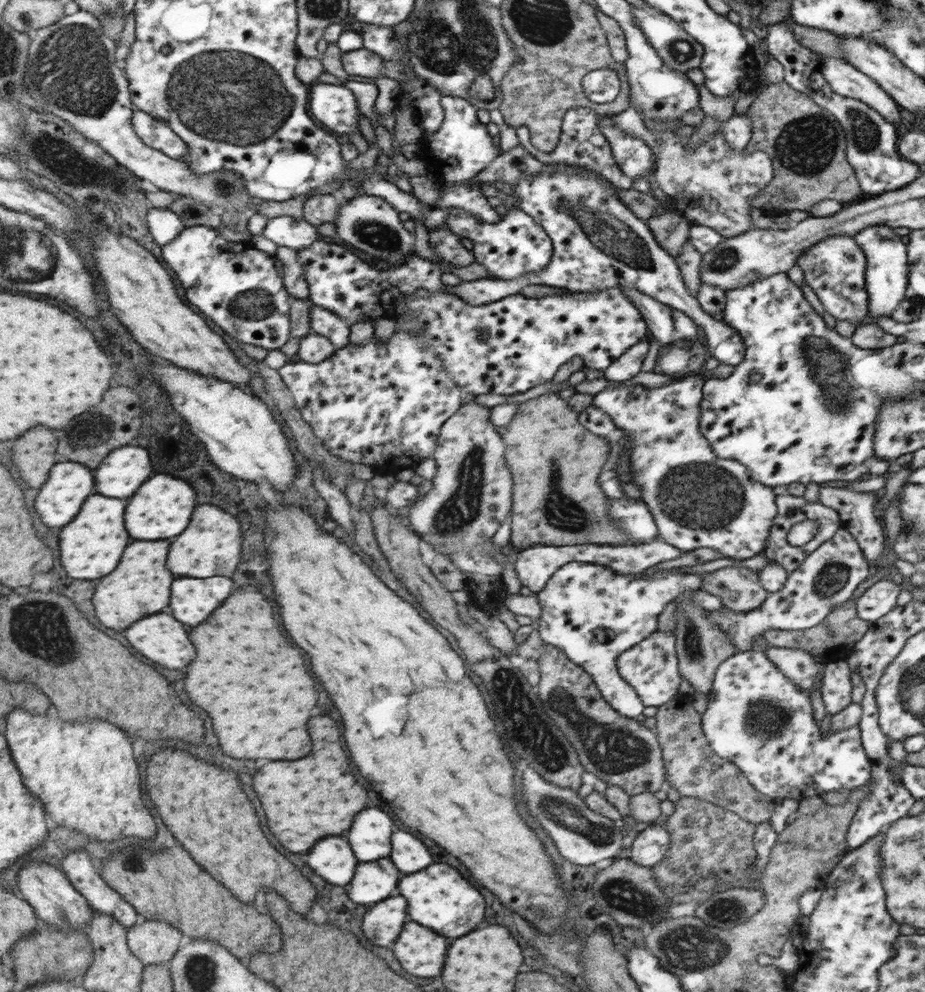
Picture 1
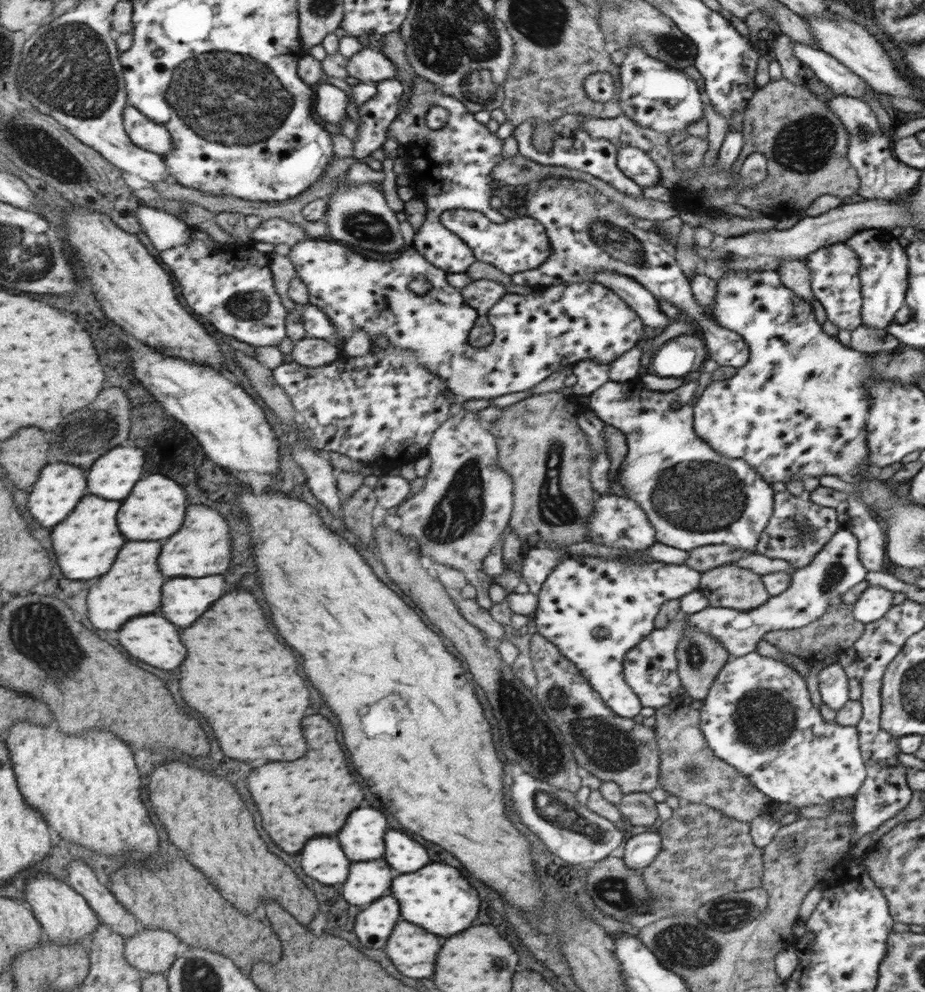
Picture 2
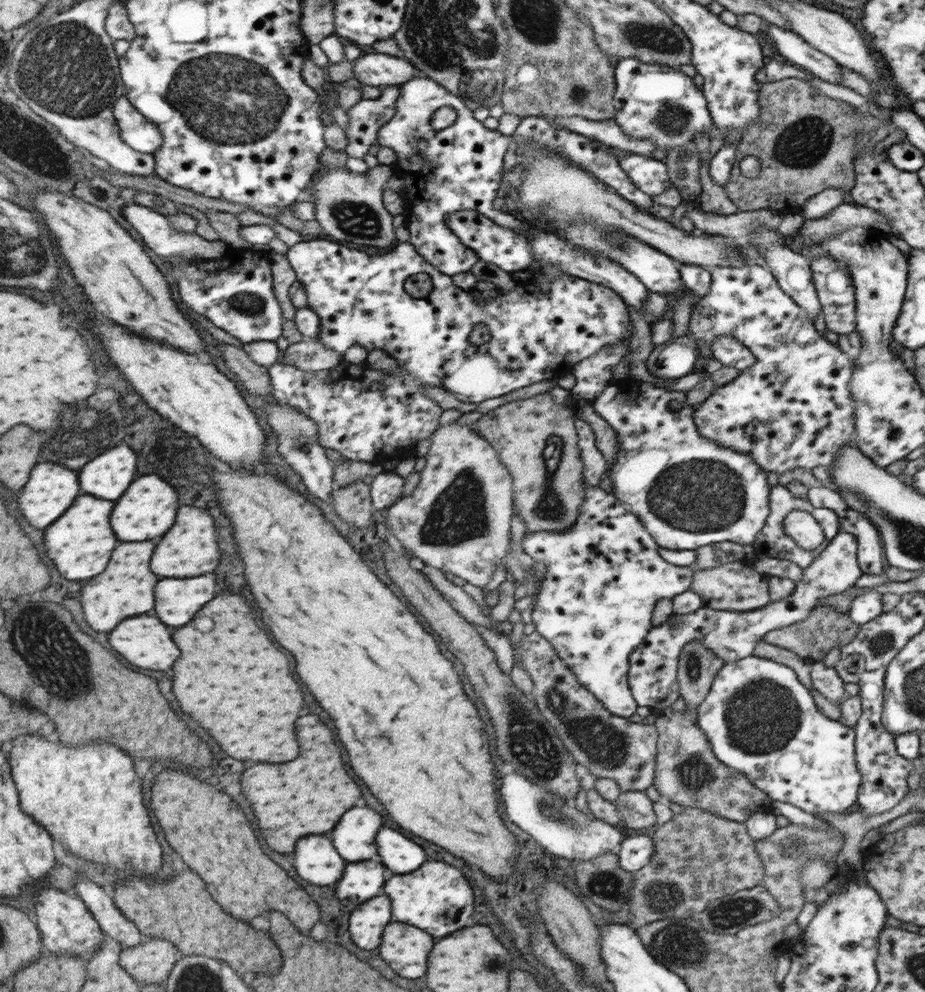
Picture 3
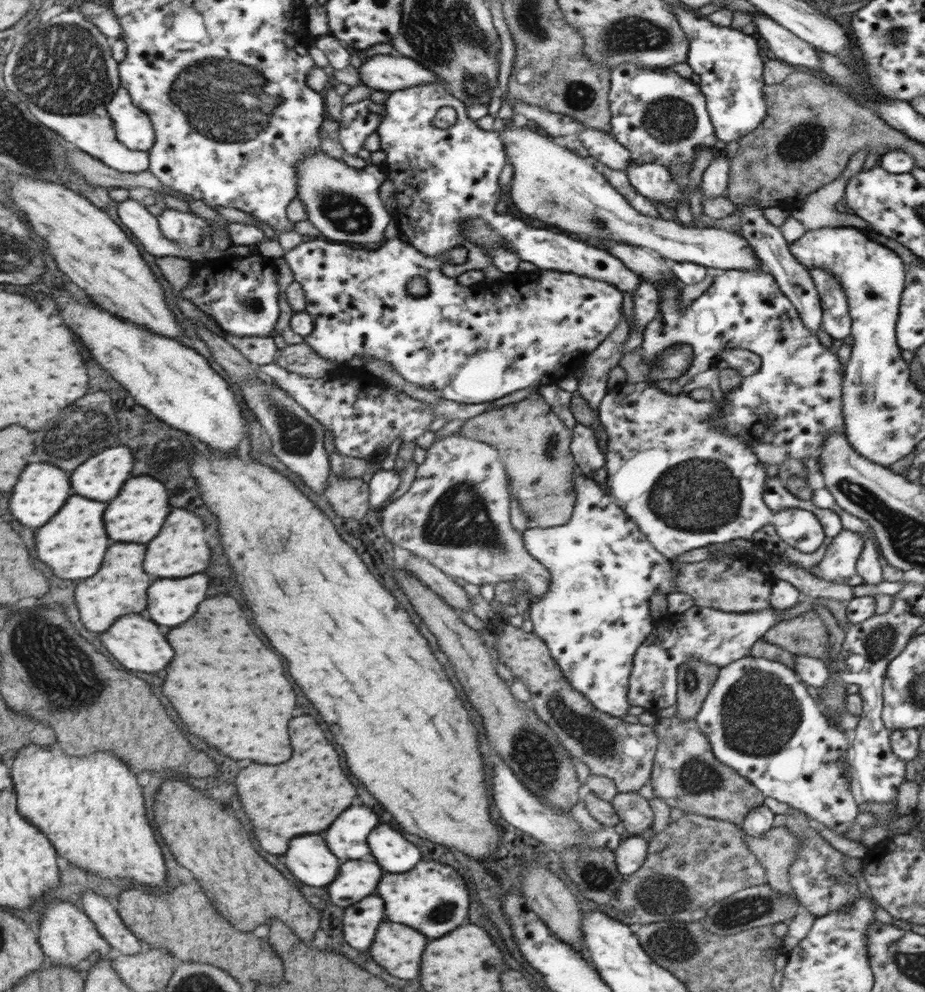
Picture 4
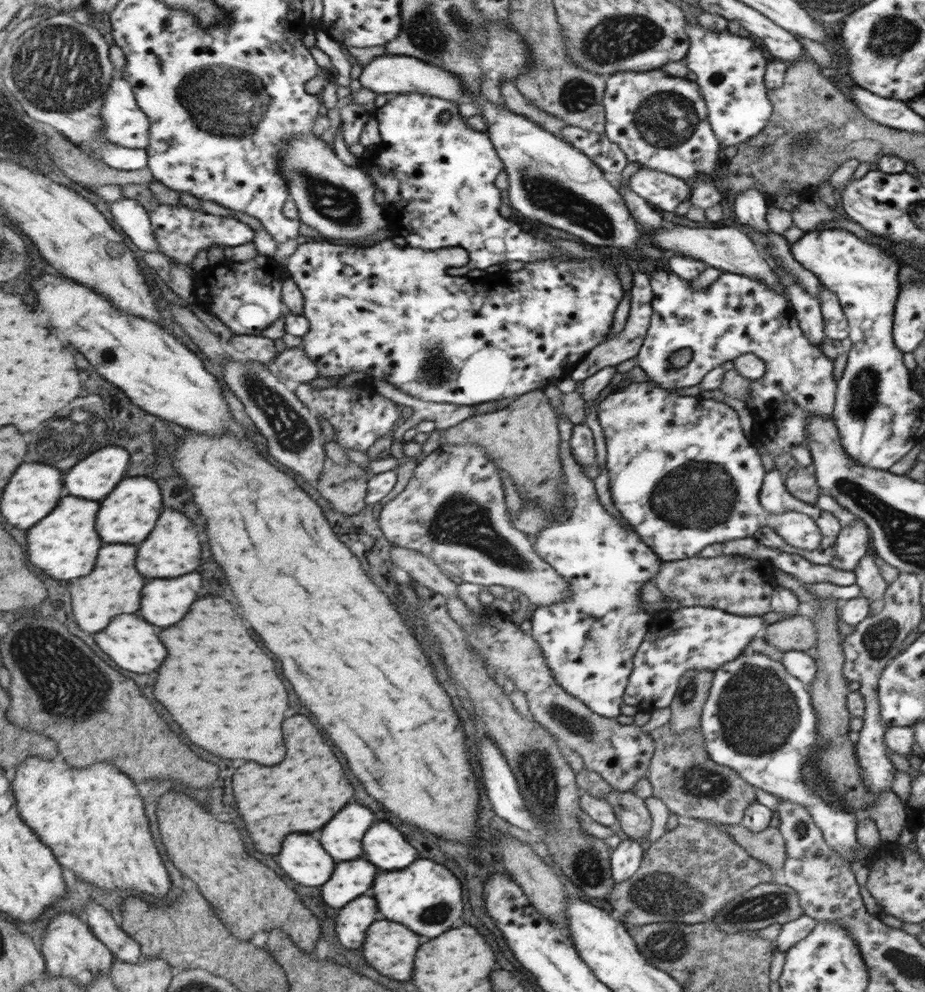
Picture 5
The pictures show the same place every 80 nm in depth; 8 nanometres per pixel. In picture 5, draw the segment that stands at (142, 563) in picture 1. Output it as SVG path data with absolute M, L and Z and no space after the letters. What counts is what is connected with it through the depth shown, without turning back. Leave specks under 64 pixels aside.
M109 544L101 550L97 558L97 570L85 578L77 578L73 592L73 612L77 624L87 632L101 632L109 626L111 618L117 614L133 614L141 608L141 590L147 582L135 568L137 562L137 546L129 544Z

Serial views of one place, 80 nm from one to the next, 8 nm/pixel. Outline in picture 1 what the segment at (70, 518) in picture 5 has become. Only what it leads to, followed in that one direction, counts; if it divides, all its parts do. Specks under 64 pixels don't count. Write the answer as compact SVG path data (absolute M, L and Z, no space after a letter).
M101 494L91 496L81 508L81 514L61 530L61 560L71 578L95 580L111 574L125 552L125 548L135 542L125 528L125 500L105 498Z

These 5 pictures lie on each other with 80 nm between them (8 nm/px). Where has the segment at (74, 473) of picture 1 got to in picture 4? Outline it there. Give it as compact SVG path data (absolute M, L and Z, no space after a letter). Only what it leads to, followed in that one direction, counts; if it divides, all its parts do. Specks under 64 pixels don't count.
M45 462L29 464L29 470L21 474L17 494L13 494L11 498L11 512L23 526L41 528L43 524L49 522L49 518L53 518L65 506L67 498L73 494L75 492L71 490L71 472L65 474L61 468L45 464Z

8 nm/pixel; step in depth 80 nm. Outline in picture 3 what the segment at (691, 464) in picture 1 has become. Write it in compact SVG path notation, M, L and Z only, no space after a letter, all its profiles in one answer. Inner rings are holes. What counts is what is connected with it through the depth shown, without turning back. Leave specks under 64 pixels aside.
M625 378L617 382L611 382L603 390L600 396L590 402L592 409L601 417L613 431L616 433L615 439L618 446L615 460L610 464L608 477L612 486L612 494L623 504L628 506L628 511L632 512L638 519L642 527L651 535L656 546L667 550L696 550L701 546L715 545L718 542L729 541L741 546L753 545L755 535L759 532L766 523L767 515L769 514L768 494L769 486L765 482L765 472L760 469L760 466L749 455L719 446L711 439L705 438L699 434L696 429L696 424L691 420L694 416L693 406L685 404L685 391L681 390L666 390L665 388L654 387L649 382L640 382L635 379ZM669 402L679 402L677 408L671 408Z

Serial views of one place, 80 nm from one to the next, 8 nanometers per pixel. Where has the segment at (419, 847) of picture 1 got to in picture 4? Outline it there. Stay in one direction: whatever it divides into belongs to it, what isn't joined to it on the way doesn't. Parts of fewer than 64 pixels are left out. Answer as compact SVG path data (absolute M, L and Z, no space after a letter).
M385 824L377 826L377 834L373 834L369 842L373 842L373 858L377 858L387 872L407 872L421 858L411 842Z

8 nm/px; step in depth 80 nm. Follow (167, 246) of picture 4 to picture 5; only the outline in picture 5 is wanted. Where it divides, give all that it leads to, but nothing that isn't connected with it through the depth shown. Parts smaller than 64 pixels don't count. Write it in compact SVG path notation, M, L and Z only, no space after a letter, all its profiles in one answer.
M123 197L109 206L112 220L139 249L160 252L151 226L151 213L138 200Z

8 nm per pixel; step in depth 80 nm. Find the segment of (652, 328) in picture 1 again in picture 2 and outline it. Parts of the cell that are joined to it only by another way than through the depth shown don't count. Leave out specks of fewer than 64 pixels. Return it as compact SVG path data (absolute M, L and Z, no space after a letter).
M600 270L596 274L596 282L601 286L610 288L616 292L640 317L645 326L663 329L671 323L659 306L659 301L653 297L643 286L631 278L622 274L610 273L608 270Z

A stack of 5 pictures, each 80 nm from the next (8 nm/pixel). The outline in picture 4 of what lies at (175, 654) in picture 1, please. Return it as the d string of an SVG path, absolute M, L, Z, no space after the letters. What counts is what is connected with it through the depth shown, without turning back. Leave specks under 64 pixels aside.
M129 614L113 626L113 630L101 634L101 642L111 650L111 654L125 664L131 670L141 670L141 672L159 672L169 666L169 662L175 658L175 652L171 644L167 642L167 632L169 628L155 624L153 620L145 620L141 614Z

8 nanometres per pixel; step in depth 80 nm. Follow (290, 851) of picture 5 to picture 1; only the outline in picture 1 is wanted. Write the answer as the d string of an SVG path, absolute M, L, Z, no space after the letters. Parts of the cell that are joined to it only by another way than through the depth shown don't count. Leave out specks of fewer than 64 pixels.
M339 836L317 842L309 850L307 858L307 864L331 884L349 884L355 870L355 858L349 850L349 842Z

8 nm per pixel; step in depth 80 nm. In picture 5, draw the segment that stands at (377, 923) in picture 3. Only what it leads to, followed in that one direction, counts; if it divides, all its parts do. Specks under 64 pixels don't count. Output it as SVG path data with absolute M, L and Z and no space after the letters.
M369 896L357 898L357 902L349 902L339 911L337 917L336 934L340 944L349 949L357 949L363 942L365 928L377 920L377 906L375 900Z

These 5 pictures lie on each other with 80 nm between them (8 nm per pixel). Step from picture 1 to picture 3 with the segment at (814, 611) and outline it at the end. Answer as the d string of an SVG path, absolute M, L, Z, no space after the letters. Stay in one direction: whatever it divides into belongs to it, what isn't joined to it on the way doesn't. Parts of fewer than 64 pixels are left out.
M839 531L831 541L822 545L818 556L803 568L802 578L795 583L794 592L783 600L770 600L764 607L746 612L713 610L712 607L702 606L687 614L673 613L666 623L652 627L644 643L629 654L627 661L627 685L635 705L657 712L667 709L679 698L676 671L681 650L687 643L703 643L705 649L709 649L723 664L739 661L752 654L754 645L767 632L803 622L815 606L815 600L853 586L862 571L855 562L855 546L858 546L855 537L848 531Z

